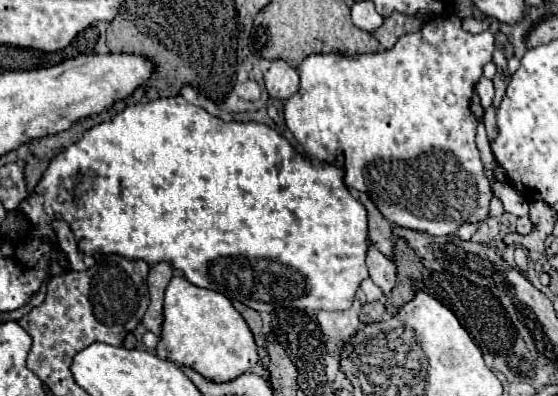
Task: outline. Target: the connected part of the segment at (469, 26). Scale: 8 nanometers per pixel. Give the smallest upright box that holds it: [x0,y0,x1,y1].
[462,18,492,34]

